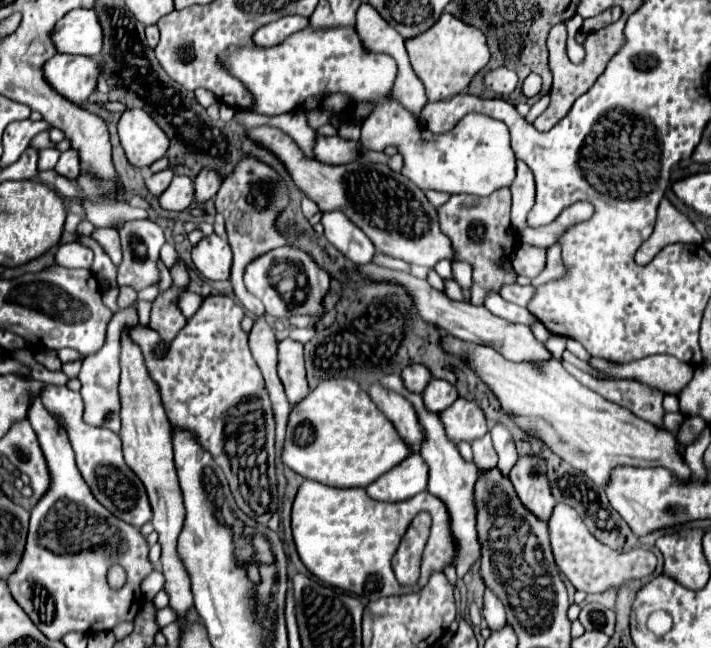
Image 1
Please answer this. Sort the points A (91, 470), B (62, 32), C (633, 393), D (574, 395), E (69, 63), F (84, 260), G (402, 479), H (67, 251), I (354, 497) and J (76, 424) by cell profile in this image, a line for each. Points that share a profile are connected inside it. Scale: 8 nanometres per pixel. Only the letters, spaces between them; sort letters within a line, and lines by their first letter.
A J
B
C
D
E
F H
G
I

